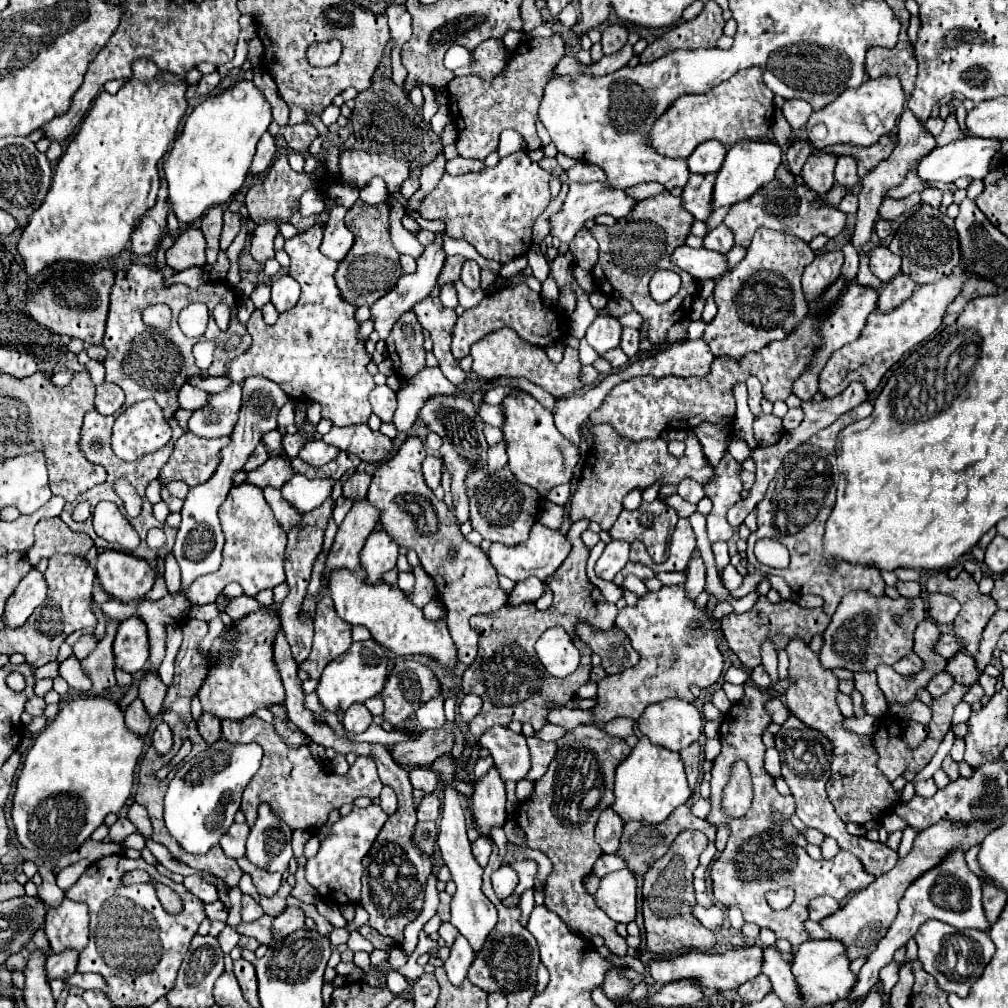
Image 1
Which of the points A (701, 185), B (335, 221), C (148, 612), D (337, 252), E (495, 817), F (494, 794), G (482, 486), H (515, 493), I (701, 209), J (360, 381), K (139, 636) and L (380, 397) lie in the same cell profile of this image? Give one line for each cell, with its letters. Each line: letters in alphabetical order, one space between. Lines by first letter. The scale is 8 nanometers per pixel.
A I
B D
C
E F
G H
J
K
L

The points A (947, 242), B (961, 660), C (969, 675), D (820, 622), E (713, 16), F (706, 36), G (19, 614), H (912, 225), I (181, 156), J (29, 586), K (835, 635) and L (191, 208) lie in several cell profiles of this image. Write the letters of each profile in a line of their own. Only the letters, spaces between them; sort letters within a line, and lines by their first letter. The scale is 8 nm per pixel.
A H
B C
D
E F
G J
I L
K

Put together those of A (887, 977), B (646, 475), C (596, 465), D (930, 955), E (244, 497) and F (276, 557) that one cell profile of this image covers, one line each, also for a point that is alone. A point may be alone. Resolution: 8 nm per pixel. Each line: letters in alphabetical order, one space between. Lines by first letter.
A
B C
D
E F

